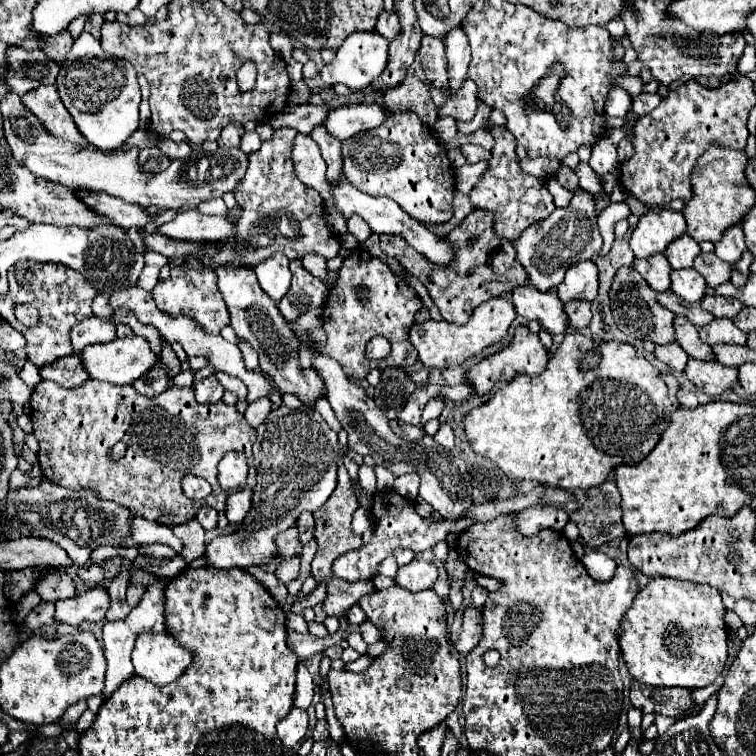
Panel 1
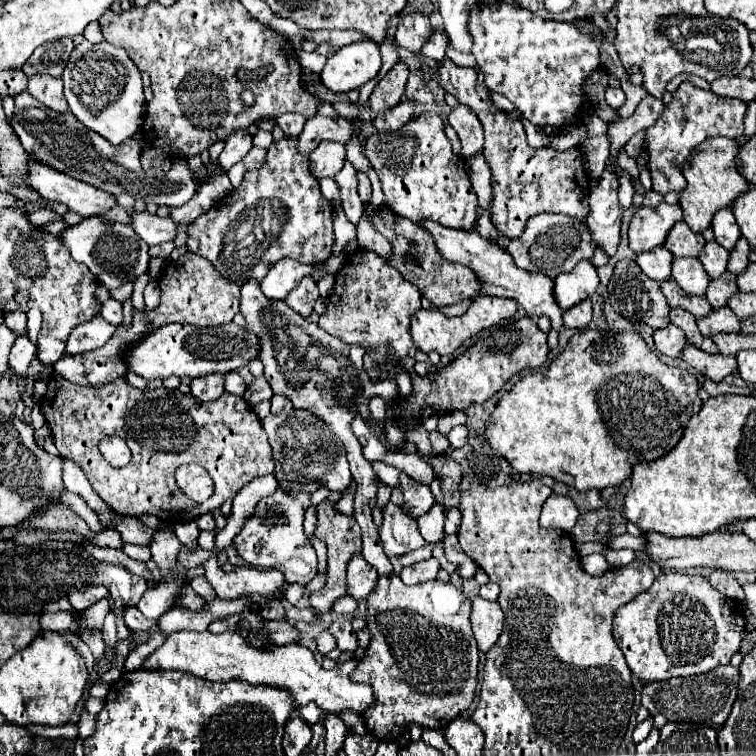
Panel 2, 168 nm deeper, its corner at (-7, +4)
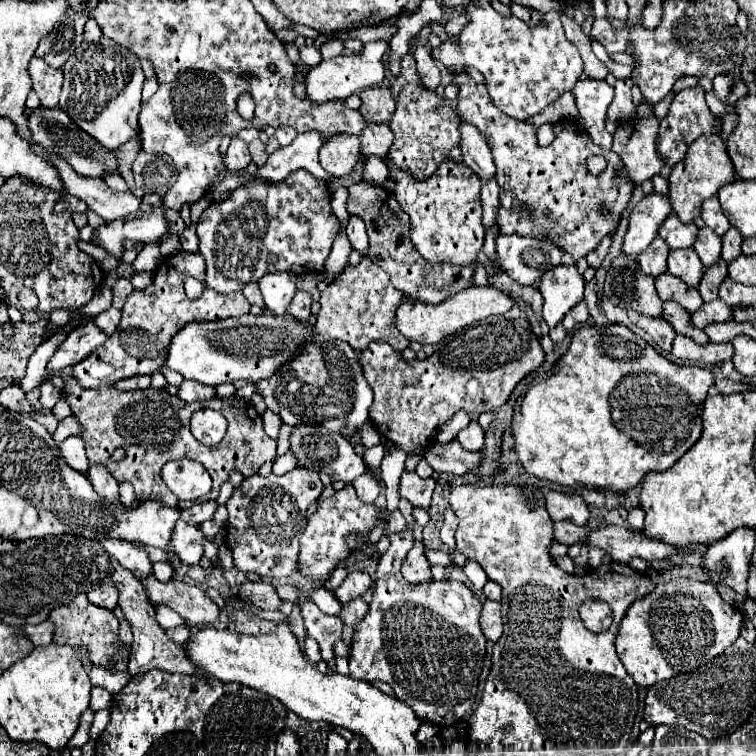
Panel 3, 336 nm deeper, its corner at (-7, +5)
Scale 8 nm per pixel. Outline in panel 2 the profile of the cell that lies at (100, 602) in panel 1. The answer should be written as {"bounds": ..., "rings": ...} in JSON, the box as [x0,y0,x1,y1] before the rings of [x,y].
{"bounds":[41,613,73,633],"rings":[[[43,613],[41,619],[41,629],[43,631],[55,631],[55,633],[63,633],[69,631],[71,623],[73,623],[73,613]]]}

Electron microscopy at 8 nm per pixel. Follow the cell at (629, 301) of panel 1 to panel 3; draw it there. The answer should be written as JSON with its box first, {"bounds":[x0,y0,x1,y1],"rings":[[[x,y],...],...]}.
{"bounds":[605,254,663,318],"rings":[[[627,254],[615,258],[607,272],[605,296],[619,308],[631,308],[655,318],[663,314],[663,302],[655,292],[655,280],[641,274],[637,260]]]}

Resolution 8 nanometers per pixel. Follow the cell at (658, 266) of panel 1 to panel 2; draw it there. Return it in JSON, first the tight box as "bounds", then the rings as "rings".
{"bounds":[635,245,673,283],"rings":[[[663,245],[655,247],[653,251],[637,255],[635,261],[637,261],[637,265],[641,267],[641,271],[647,277],[651,277],[651,279],[655,279],[659,283],[671,279],[671,261],[673,261],[673,255]]]}

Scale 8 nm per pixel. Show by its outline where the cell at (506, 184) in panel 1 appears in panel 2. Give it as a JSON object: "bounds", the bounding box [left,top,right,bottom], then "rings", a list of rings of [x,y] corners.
{"bounds":[437,59,589,239],"rings":[[[449,59],[439,65],[437,71],[439,85],[457,97],[461,105],[467,105],[481,121],[485,129],[485,161],[493,173],[493,203],[491,221],[499,233],[507,239],[517,239],[523,235],[527,219],[539,213],[563,213],[575,219],[585,219],[589,215],[589,175],[585,171],[583,151],[571,147],[567,151],[555,151],[551,147],[533,149],[527,145],[525,129],[521,121],[511,121],[507,111],[501,111],[489,97],[485,85],[477,83],[477,71],[471,67],[457,67]]]}

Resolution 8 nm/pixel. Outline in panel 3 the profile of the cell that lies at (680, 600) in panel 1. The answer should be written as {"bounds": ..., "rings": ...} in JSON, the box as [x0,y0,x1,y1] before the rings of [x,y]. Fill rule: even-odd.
{"bounds":[617,578,743,686],"rings":[[[677,578],[661,582],[645,598],[631,604],[619,624],[617,654],[639,686],[653,686],[655,682],[673,678],[675,674],[693,672],[711,662],[725,648],[729,648],[741,632],[743,614],[737,606],[725,602],[711,582]],[[653,608],[655,608],[655,636],[653,636]]]}

